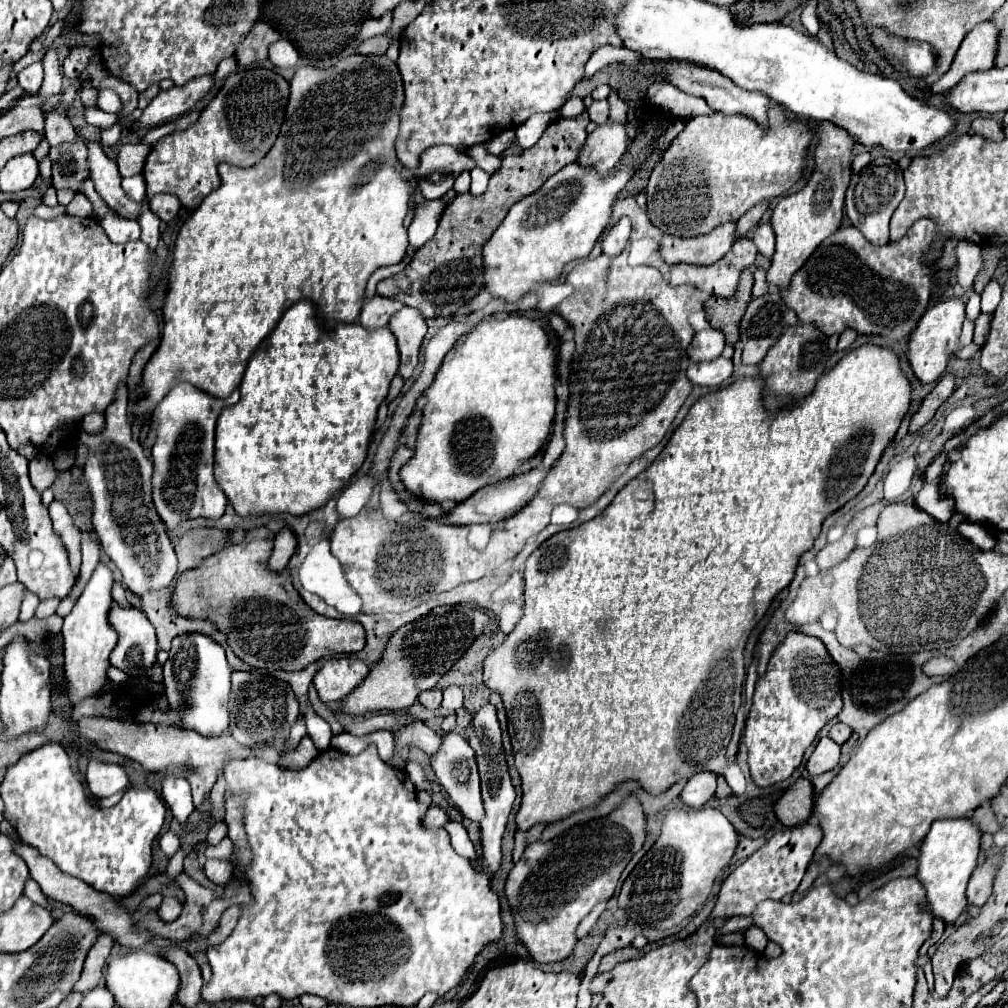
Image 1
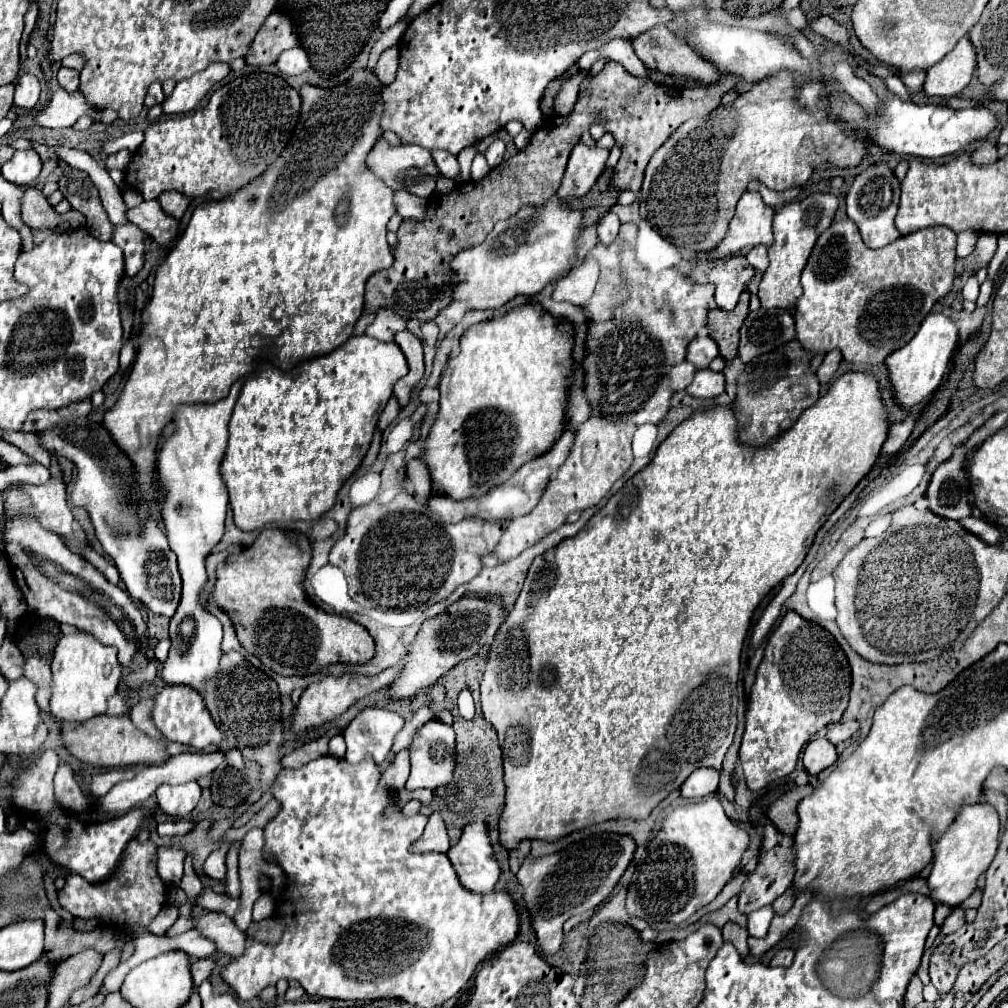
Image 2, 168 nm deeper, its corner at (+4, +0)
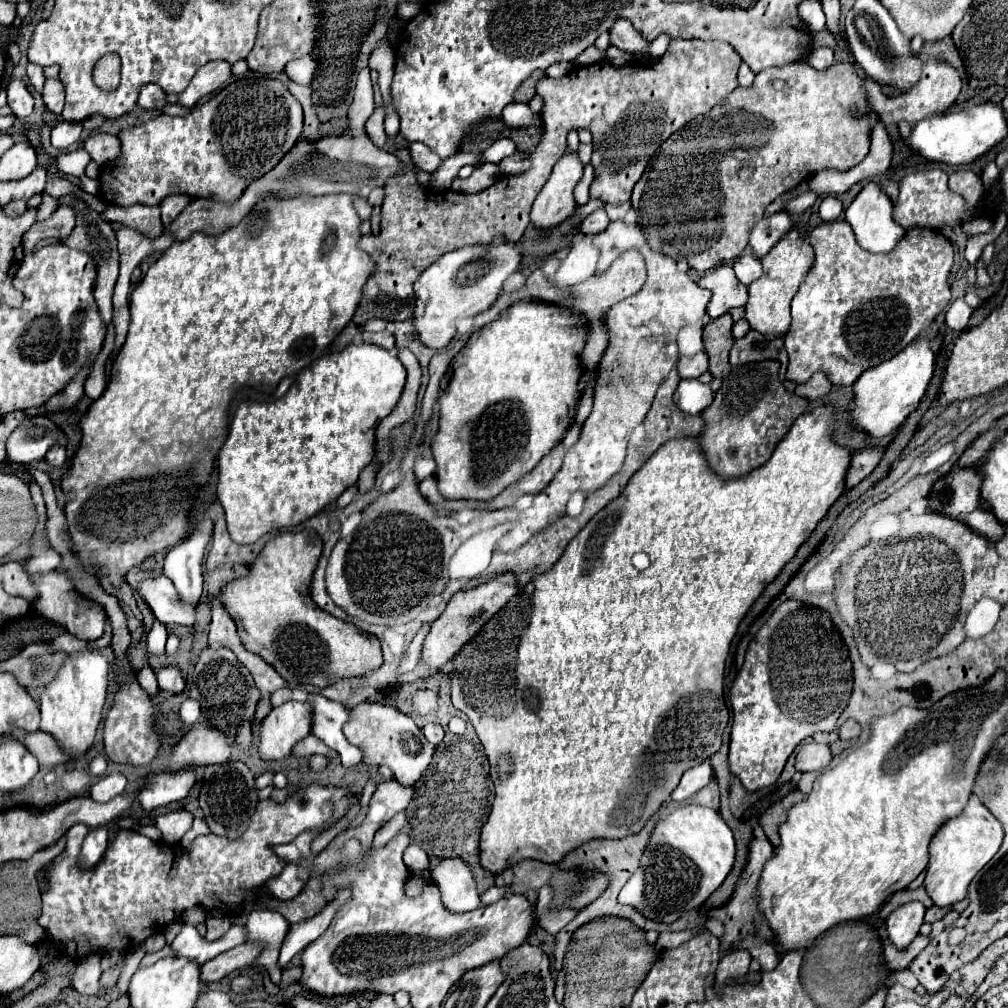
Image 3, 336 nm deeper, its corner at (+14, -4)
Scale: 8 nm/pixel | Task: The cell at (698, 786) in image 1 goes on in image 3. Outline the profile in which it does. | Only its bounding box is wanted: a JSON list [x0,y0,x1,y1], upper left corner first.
[672,761,712,801]

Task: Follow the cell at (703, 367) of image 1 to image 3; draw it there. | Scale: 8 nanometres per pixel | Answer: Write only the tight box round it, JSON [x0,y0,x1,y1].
[674,379,714,415]

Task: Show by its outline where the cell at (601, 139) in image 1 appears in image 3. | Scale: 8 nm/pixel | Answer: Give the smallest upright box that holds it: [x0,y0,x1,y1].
[532,153,584,229]

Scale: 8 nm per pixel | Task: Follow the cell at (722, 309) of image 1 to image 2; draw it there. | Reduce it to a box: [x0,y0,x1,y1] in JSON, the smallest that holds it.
[706,291,750,361]

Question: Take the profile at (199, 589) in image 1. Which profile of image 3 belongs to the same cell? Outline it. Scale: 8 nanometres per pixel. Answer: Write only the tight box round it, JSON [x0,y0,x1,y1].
[220,531,382,687]

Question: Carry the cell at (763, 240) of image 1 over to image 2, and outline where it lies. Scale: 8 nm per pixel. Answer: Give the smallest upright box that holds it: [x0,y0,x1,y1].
[746,245,768,271]

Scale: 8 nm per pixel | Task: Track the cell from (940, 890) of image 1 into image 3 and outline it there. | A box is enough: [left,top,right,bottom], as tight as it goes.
[924,795,1004,907]

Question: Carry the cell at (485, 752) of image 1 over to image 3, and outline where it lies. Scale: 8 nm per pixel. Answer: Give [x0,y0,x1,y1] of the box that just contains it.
[432,857,480,913]

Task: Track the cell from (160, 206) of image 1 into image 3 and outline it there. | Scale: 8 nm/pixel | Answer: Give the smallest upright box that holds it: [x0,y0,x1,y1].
[160,193,190,225]

